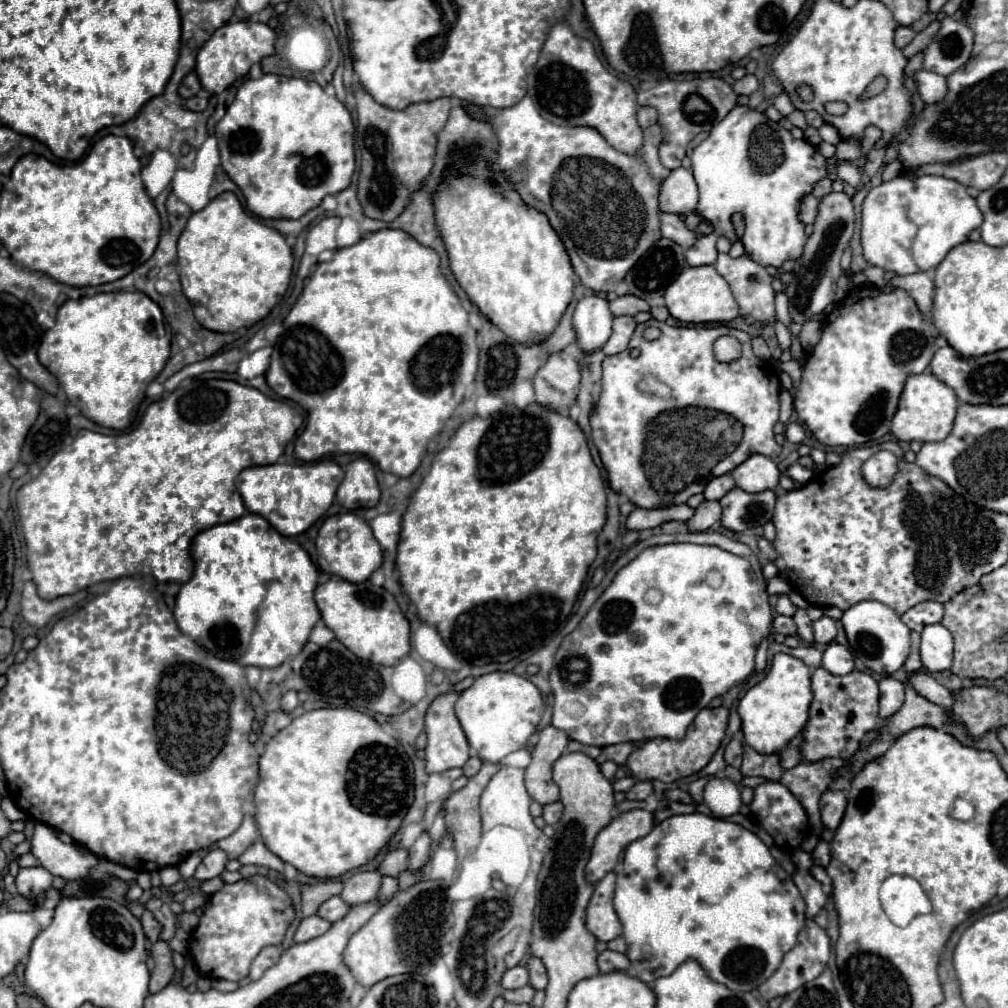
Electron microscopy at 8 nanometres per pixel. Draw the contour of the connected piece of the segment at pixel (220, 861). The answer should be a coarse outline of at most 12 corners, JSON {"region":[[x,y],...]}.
{"region":[[221,848],[211,850],[199,864],[193,878],[211,880],[229,862]]}

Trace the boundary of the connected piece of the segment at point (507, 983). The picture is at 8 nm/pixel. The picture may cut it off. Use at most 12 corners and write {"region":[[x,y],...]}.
{"region":[[525,964],[503,974],[503,988],[521,988],[529,982]]}

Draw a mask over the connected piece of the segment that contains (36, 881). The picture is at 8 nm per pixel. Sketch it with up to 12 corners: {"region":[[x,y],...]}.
{"region":[[43,866],[19,868],[17,892],[27,898],[51,888]]}

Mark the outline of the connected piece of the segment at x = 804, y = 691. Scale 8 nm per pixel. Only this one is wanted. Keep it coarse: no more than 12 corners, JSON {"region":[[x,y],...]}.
{"region":[[775,654],[739,700],[745,744],[775,754],[801,732],[809,668]]}

